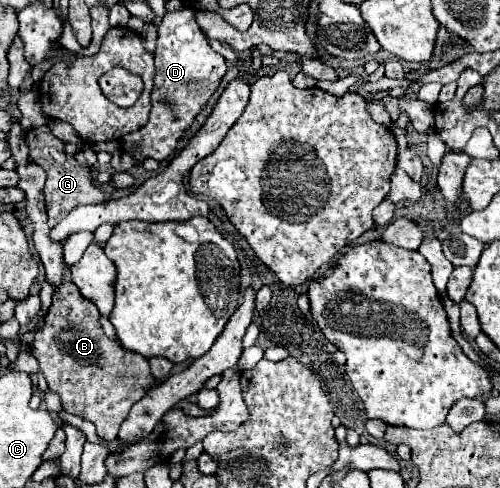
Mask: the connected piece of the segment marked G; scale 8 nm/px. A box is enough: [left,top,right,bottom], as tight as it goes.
[25,125,105,227]

